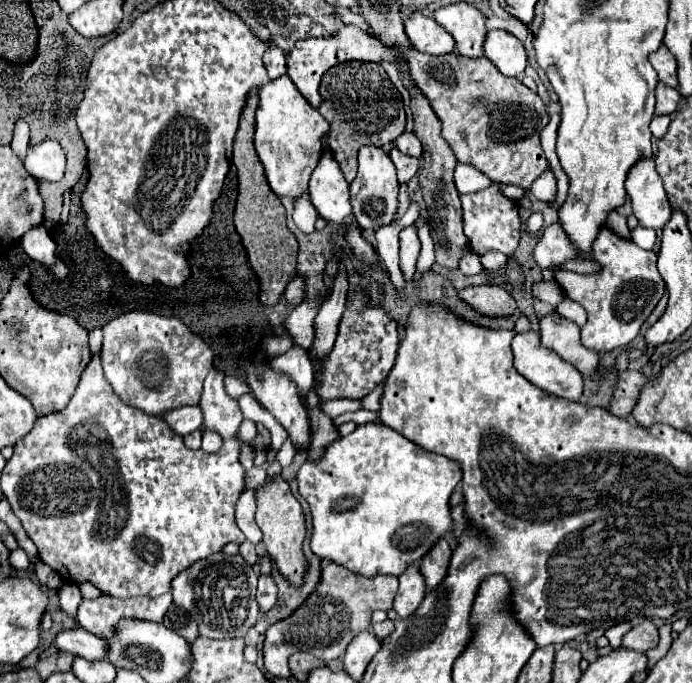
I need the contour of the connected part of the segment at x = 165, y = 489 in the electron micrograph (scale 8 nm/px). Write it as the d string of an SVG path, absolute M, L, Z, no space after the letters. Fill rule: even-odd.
M93 355L91 363L87 365L87 369L81 375L81 381L75 389L75 395L71 397L69 405L53 415L45 415L37 419L37 425L33 427L33 433L29 433L29 437L23 437L21 441L17 441L15 445L15 453L13 457L7 461L5 469L3 469L3 477L1 477L1 489L5 499L11 503L13 513L19 517L19 521L23 523L29 539L37 545L39 549L39 557L43 563L47 563L49 567L53 567L61 579L71 581L71 583L83 583L89 581L93 583L97 589L103 591L103 595L107 597L115 597L115 599L127 599L127 597L139 597L139 595L147 595L147 597L159 597L171 591L171 581L183 573L189 565L193 565L193 561L201 561L203 557L209 557L213 553L221 553L223 547L227 543L237 543L241 545L245 541L245 535L241 533L241 529L235 523L235 505L237 499L241 497L241 493L245 491L245 469L239 463L239 447L241 443L235 439L235 433L243 421L243 415L239 411L239 405L235 399L231 399L225 389L223 389L223 373L219 369L211 369L211 373L207 375L204 381L203 393L201 395L200 407L203 412L203 424L205 429L215 431L223 437L223 447L217 453L205 453L203 449L191 451L185 449L181 437L177 437L175 433L169 431L169 427L153 415L141 413L139 409L127 405L121 401L121 397L117 397L109 385L109 381L103 375L103 367L101 367L101 359L99 355Z

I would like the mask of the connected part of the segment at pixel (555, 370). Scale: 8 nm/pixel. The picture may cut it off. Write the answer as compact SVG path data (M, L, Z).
M525 331L525 333L517 333L513 337L511 343L513 349L513 357L515 357L515 369L533 385L537 385L539 389L551 393L551 395L559 395L565 399L573 399L579 401L583 395L583 377L581 373L569 365L567 361L563 361L561 357L557 357L557 353L541 347L539 343L539 333L537 331Z

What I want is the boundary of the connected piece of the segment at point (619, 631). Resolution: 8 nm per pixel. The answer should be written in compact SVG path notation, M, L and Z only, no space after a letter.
M625 621L625 623L621 623L621 625L615 625L615 627L609 627L607 631L605 631L605 637L609 639L609 643L611 643L611 647L615 649L615 647L619 647L621 645L621 641L623 641L623 635L631 629L633 625L629 623L629 621Z

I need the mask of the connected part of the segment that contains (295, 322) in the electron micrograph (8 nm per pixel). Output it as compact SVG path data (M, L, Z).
M303 301L301 305L297 305L293 309L291 317L287 319L287 327L289 327L295 343L299 347L303 347L303 349L309 349L311 343L313 343L313 337L315 337L315 333L313 333L313 321L315 321L317 313L319 313L317 303L313 303L313 301L305 303Z

